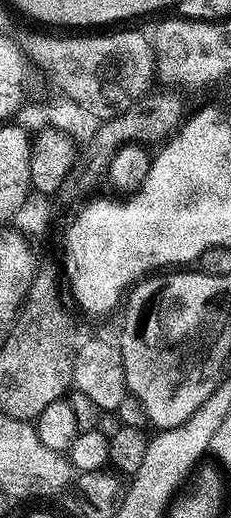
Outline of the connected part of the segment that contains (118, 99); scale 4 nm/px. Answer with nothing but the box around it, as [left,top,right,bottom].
[19,31,158,119]

